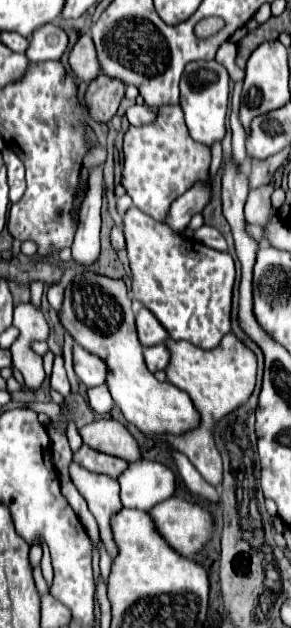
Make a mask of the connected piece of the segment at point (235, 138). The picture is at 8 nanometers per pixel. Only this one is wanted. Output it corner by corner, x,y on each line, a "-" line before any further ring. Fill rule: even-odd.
234,98
234,108
230,114
230,128
232,128
232,148
234,148
234,158
240,164
240,168
246,168
248,154
246,154
246,132
240,126
238,120
238,98

